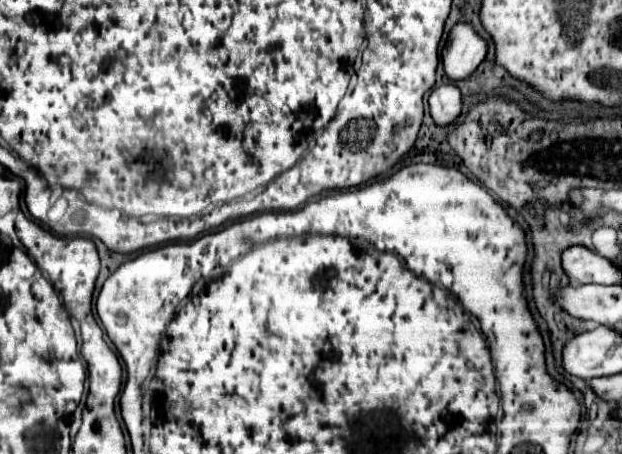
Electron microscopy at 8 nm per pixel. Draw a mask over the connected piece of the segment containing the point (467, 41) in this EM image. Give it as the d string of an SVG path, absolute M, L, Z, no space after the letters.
M456 23L442 49L444 71L450 81L470 77L486 57L486 41L466 23Z

